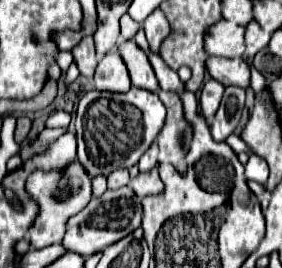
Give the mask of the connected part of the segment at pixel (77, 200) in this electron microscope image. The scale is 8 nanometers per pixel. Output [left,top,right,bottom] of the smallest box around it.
[26,160,92,248]

